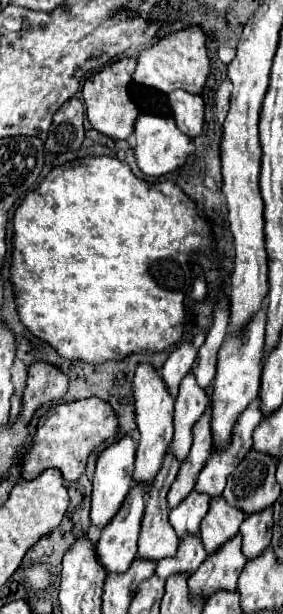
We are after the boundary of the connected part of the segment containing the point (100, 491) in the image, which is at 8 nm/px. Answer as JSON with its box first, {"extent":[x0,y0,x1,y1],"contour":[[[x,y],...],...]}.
{"extent":[90,435,136,527],"contour":[[[130,435],[120,437],[118,441],[114,441],[112,445],[108,445],[96,461],[96,471],[94,471],[94,479],[92,479],[92,511],[90,511],[90,519],[94,525],[98,527],[106,527],[110,523],[110,519],[118,513],[128,489],[132,487],[132,471],[134,471],[134,453],[136,453],[136,445],[134,439]]]}

